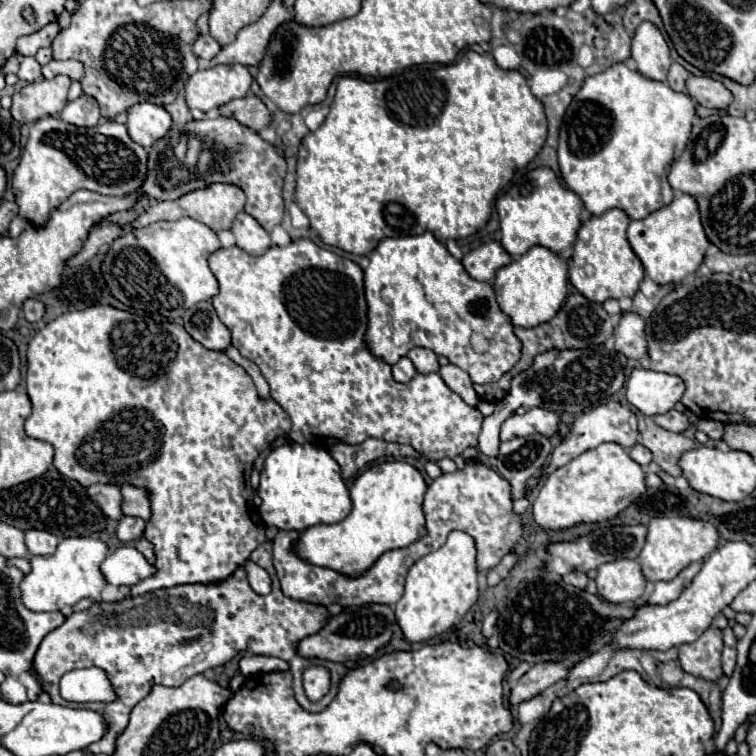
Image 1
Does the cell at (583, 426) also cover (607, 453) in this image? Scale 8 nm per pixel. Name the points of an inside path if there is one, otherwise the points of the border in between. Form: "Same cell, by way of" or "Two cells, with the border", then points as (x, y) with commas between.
Two cells, with the border (551, 472), (578, 458), (583, 452), (595, 449), (604, 443), (616, 442), (623, 446), (623, 448), (628, 449)

